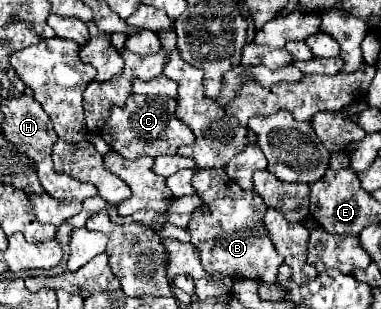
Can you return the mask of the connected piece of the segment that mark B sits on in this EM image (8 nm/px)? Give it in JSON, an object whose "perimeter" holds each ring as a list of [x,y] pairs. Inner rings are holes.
{"perimeter":[[[197,168],[193,188],[203,200],[203,208],[193,212],[187,224],[187,232],[191,234],[191,242],[199,252],[203,268],[209,274],[219,272],[233,280],[251,278],[257,282],[273,284],[283,260],[265,234],[267,230],[263,228],[263,216],[267,212],[267,206],[261,196],[253,194],[251,190],[245,192],[243,188],[239,188],[223,168]]]}

